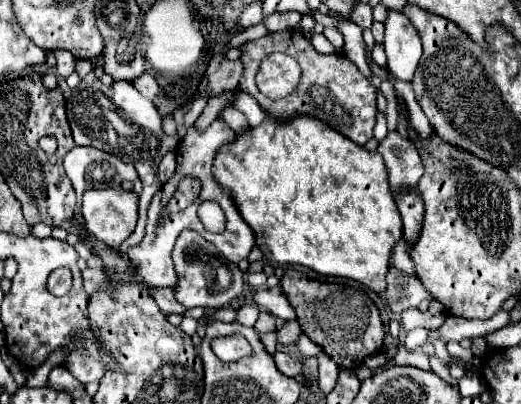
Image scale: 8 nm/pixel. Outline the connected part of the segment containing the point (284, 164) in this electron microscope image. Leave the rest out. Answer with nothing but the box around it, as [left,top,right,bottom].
[213,117,403,293]

